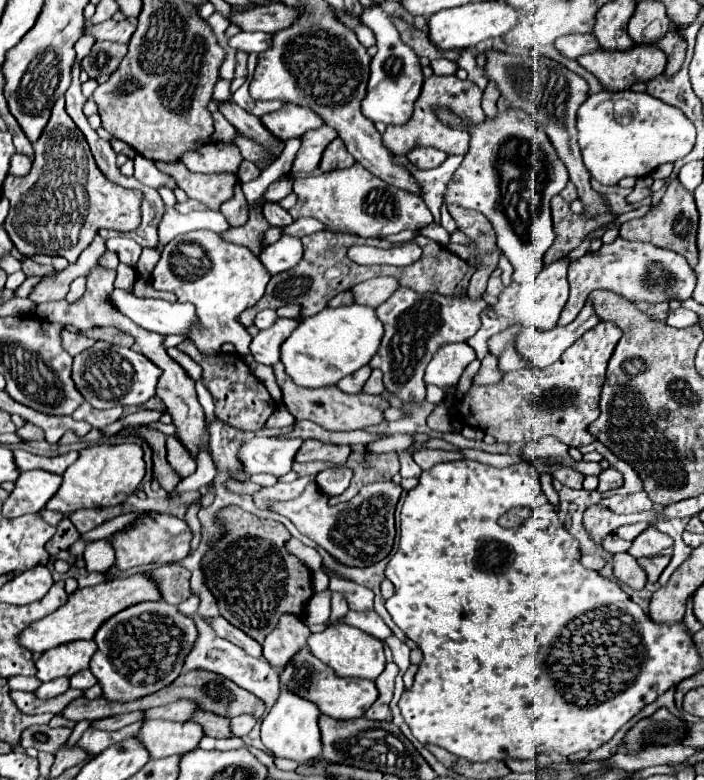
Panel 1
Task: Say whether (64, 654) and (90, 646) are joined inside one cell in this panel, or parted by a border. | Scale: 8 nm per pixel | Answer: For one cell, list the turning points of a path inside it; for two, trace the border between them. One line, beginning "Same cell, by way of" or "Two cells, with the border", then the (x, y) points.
Same cell, by way of (76, 648)

